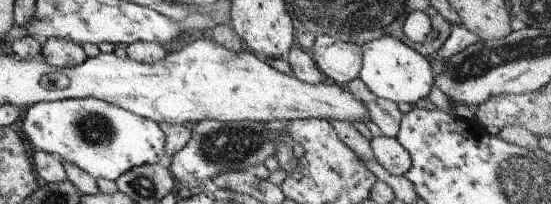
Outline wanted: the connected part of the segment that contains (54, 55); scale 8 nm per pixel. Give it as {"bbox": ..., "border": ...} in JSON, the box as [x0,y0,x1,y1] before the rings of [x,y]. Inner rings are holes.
{"bbox":[39,37,88,68],"border":[[[49,37],[41,45],[39,56],[55,68],[81,64],[88,57],[81,45],[67,38]]]}

